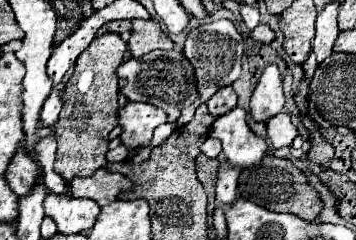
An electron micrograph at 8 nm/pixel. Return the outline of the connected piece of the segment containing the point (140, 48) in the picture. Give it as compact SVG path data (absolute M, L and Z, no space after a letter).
M132 20L132 36L128 40L128 48L132 56L140 58L156 48L172 50L172 46L174 46L172 40L168 38L168 34L162 32L156 20Z

